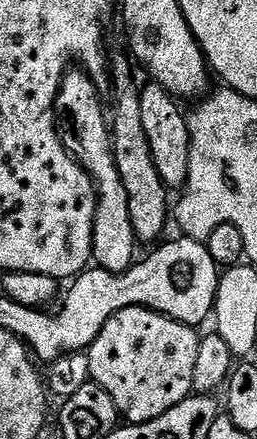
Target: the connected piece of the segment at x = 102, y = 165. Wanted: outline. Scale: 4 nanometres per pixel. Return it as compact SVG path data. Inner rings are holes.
M80 67L69 68L64 74L56 96L56 130L64 150L88 172L88 177L96 187L96 214L92 240L95 264L108 272L124 273L138 261L138 256L136 256L138 238L134 231L134 223L130 223L130 203L126 199L126 187L122 187L122 175L118 175L118 163L114 159L110 117L106 112L105 102L104 105L100 102L100 93L92 81L95 81L93 74Z

